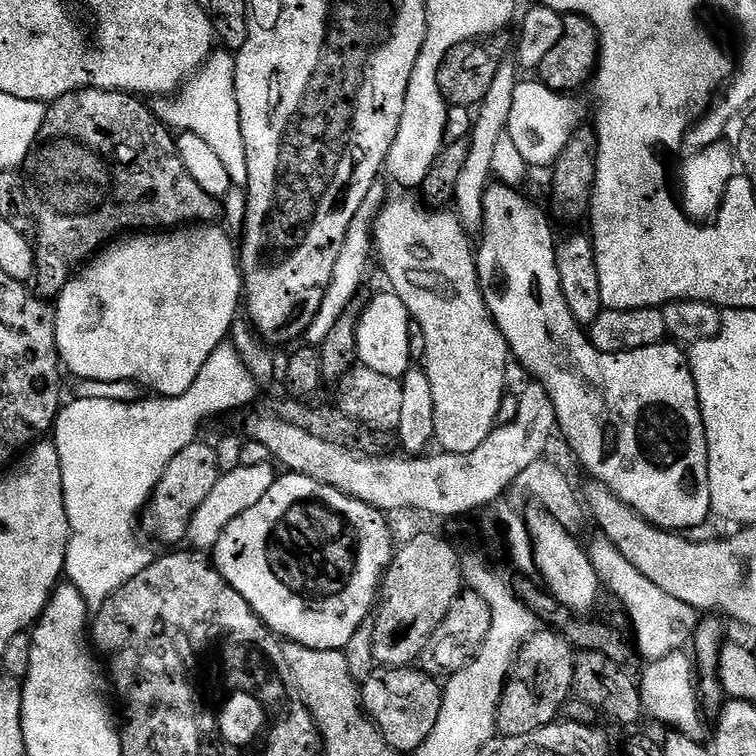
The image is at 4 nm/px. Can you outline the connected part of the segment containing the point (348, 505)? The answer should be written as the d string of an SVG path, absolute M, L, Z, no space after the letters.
M289 471L287 474L277 475L274 486L270 486L270 491L266 494L266 498L262 498L262 502L250 506L250 510L246 510L246 514L242 514L234 522L230 522L230 526L226 528L222 538L216 543L214 563L226 580L252 604L256 613L277 636L285 641L293 640L296 646L303 648L344 650L347 649L351 639L363 629L360 627L363 626L364 619L367 618L368 611L371 610L372 603L376 600L376 591L379 588L381 591L382 577L385 575L386 565L394 556L392 528L388 525L388 520L384 516L387 515L381 509L376 508L375 505L367 504L365 500L359 500L356 496L349 496L348 493L343 492L340 488L335 488L332 484L327 484L318 478L312 478L301 472Z

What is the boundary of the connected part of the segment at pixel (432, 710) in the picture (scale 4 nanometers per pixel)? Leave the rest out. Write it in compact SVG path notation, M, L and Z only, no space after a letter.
M384 666L373 672L366 681L366 712L388 741L400 751L401 754L415 753L430 738L430 734L438 726L438 718L442 714L444 705L444 690L441 681L419 672L416 666Z

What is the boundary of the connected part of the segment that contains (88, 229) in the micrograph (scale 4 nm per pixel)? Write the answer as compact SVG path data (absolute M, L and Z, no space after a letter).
M93 86L78 92L67 92L47 109L41 132L42 143L38 148L40 161L36 164L37 182L49 188L39 213L41 293L59 293L85 261L129 230L175 230L197 222L210 224L221 219L221 201L194 182L180 156L177 137L172 137L173 129L140 100L143 99L127 92Z

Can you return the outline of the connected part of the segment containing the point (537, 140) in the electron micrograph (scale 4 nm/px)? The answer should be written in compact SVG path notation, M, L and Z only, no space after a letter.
M520 82L514 90L513 112L509 116L509 135L520 148L529 165L555 165L564 148L572 141L572 135L581 123L576 104L571 95L550 90L542 82Z

